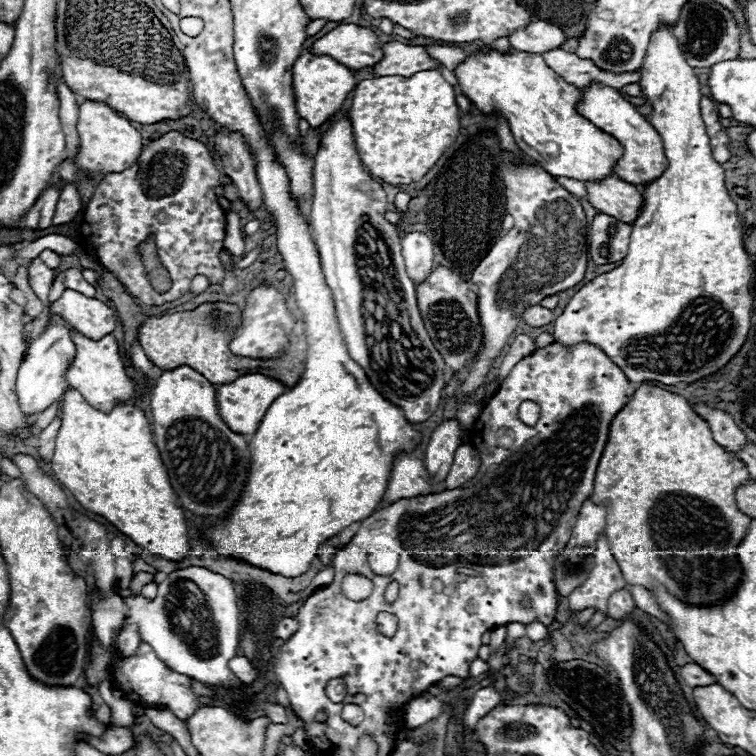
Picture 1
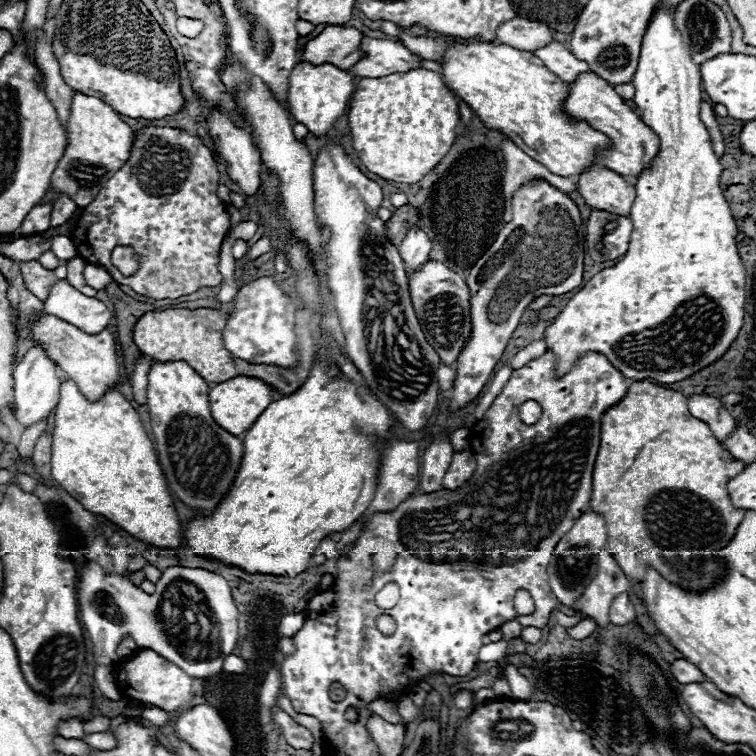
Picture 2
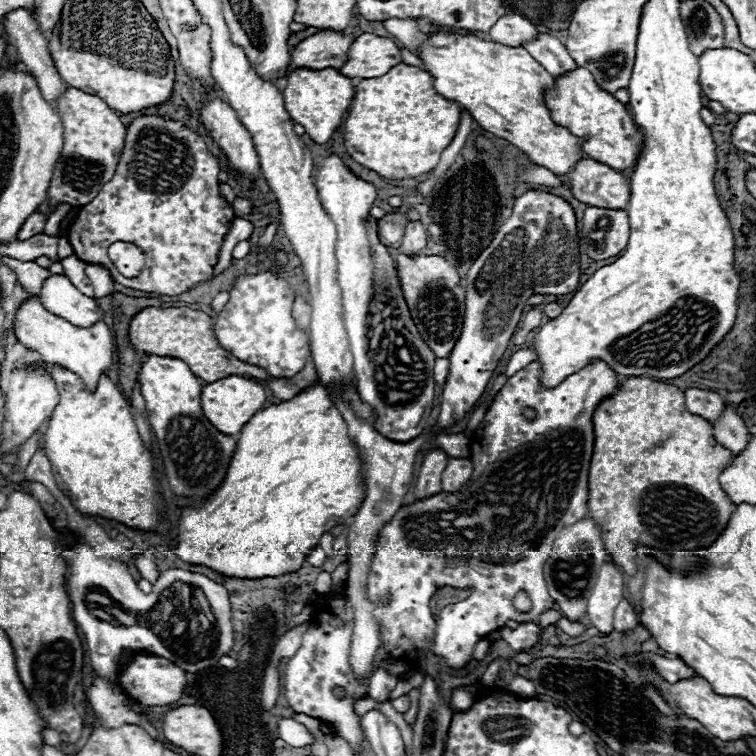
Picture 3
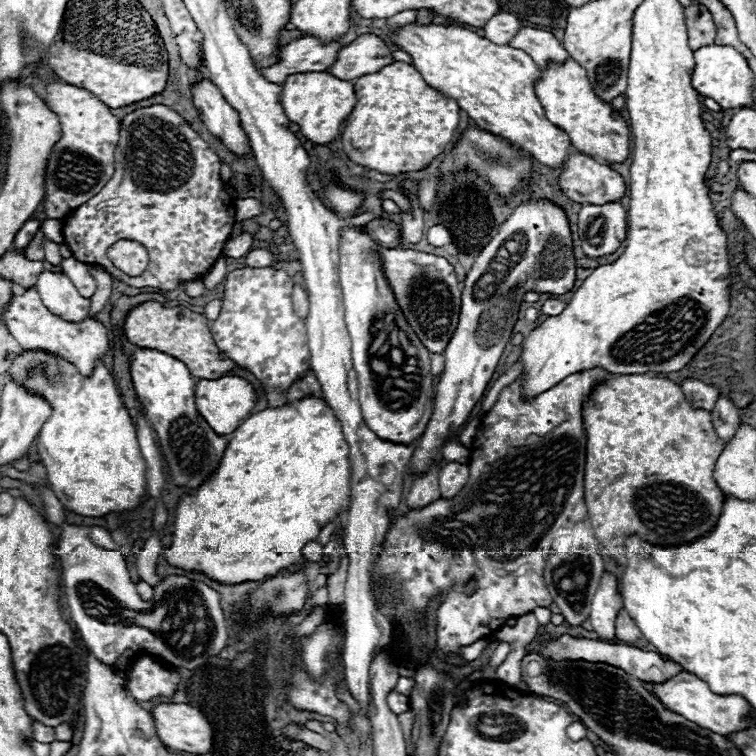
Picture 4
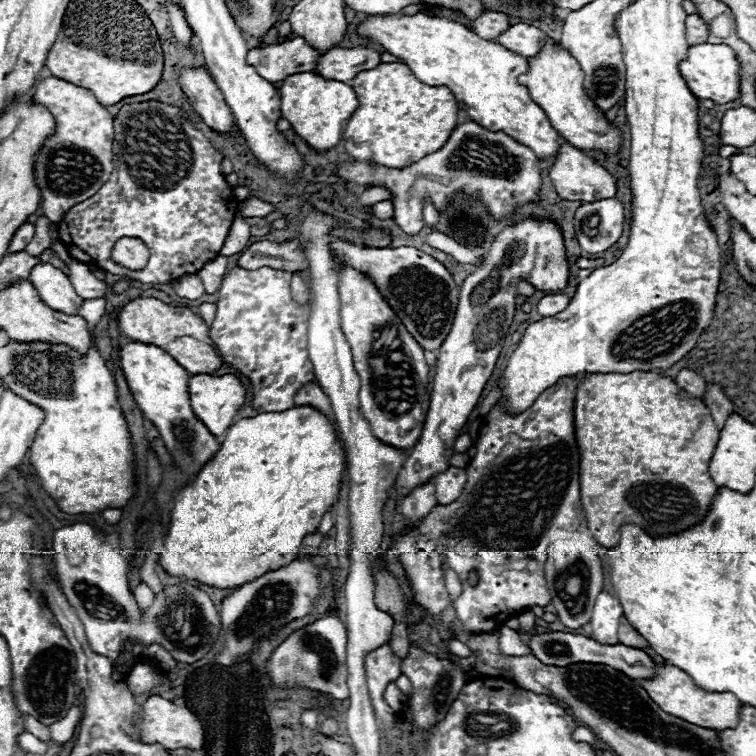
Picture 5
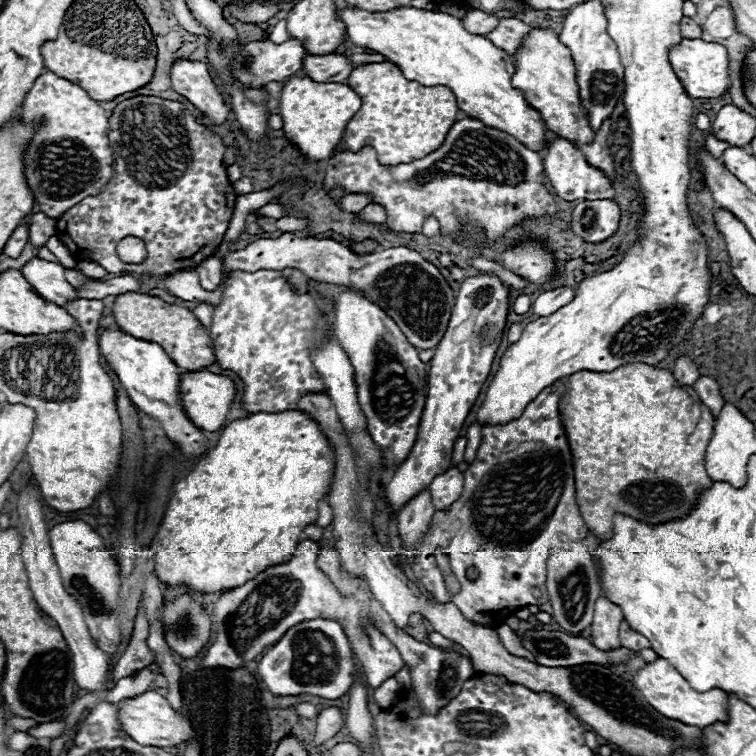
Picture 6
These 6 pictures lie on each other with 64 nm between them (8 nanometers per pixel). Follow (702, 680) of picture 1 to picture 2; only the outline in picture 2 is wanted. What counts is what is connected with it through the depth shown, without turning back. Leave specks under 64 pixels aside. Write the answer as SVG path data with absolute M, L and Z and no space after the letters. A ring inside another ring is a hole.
M676 660L676 662L672 662L670 672L672 672L674 680L680 682L680 684L702 682L702 680L706 680L706 676L704 676L704 674L702 674L694 664L690 664L688 660Z

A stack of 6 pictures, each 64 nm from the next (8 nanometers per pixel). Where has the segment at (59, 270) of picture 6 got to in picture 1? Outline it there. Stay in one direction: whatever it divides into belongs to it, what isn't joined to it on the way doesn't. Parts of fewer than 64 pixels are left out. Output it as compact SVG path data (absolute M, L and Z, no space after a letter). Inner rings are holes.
M66 288L62 296L48 308L50 314L62 316L64 320L68 320L70 326L74 326L78 332L92 340L100 340L116 326L116 316L112 308L96 298L88 298L70 288Z

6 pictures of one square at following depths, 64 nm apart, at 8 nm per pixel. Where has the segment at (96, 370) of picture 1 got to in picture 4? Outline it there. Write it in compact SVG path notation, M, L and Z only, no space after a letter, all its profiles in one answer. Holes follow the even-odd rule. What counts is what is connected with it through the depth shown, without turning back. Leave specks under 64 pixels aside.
M28 288L22 294L12 294L10 302L4 306L2 320L8 332L24 350L48 350L58 352L62 358L76 364L76 368L88 376L94 368L94 362L102 358L108 350L108 330L96 320L82 320L82 322L68 322L56 314L52 314L40 300L36 288Z

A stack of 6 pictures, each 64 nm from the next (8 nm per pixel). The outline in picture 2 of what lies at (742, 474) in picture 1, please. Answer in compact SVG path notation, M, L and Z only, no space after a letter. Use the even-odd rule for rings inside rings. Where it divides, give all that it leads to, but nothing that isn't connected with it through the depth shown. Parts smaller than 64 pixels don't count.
M646 380L632 382L626 396L602 414L600 448L592 470L590 508L606 520L606 550L630 580L642 580L646 566L652 566L666 580L684 588L714 584L722 576L720 548L734 536L742 520L742 510L732 506L726 480L742 468L744 464L716 442L708 424L688 412L684 394Z

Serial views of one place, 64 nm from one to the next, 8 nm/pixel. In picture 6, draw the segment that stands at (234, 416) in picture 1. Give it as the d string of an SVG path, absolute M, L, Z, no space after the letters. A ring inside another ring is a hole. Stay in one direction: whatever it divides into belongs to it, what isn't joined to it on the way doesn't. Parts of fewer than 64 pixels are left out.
M208 370L182 372L178 392L180 392L180 402L182 402L182 408L184 408L184 414L188 416L188 420L194 426L198 426L202 430L210 430L210 432L218 430L224 424L226 414L228 414L230 406L234 404L234 396L236 396L234 382L228 376L218 376Z

